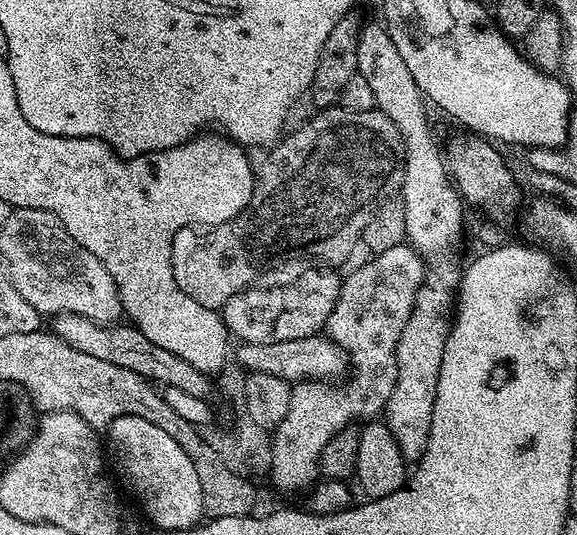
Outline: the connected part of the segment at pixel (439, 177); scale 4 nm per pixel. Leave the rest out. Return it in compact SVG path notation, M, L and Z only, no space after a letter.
M381 21L366 22L359 32L359 47L356 48L359 61L357 73L362 74L372 87L375 107L396 128L402 137L404 147L404 169L400 187L400 201L404 204L406 220L406 237L409 245L422 255L426 263L426 281L418 290L414 301L414 311L400 336L400 344L396 344L396 360L398 361L398 379L396 388L392 388L392 396L384 411L384 424L392 432L400 452L407 463L416 464L424 456L428 448L428 432L432 428L432 408L436 404L436 384L440 376L440 366L444 360L444 348L448 344L448 336L456 317L456 291L460 286L460 266L453 262L453 250L462 242L462 206L464 199L454 185L448 163L443 151L434 143L434 134L430 131L430 122L426 119L424 95L416 80L412 80L412 72L408 72L408 64L400 57L396 44L392 44L392 36Z

